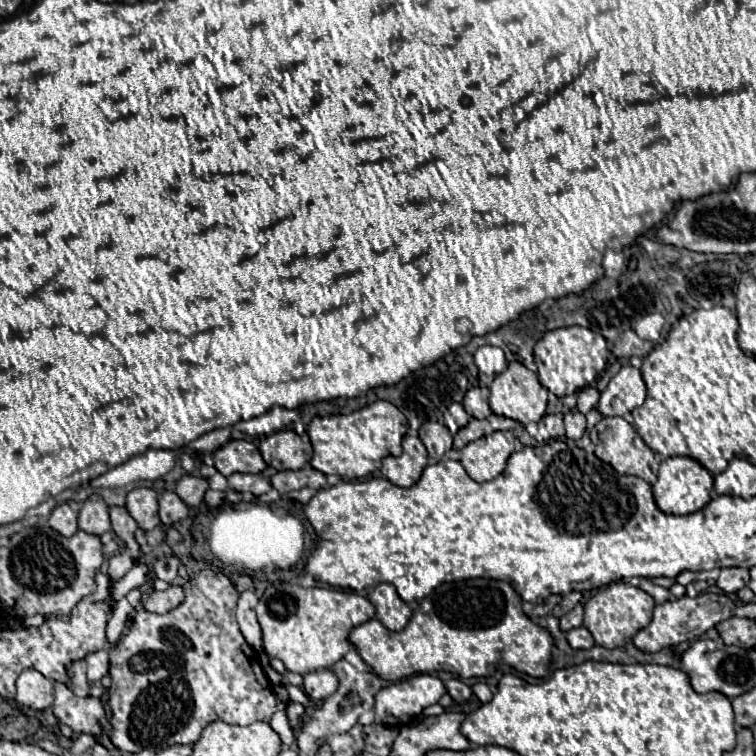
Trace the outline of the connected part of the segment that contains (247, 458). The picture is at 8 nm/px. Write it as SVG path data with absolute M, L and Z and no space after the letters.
M233 439L213 451L213 461L215 469L225 477L233 473L261 473L267 467L259 449L245 439Z

